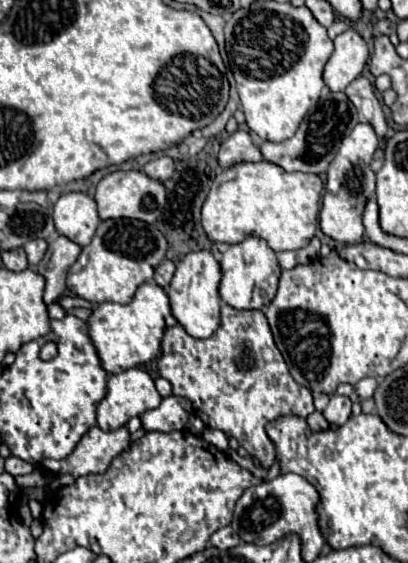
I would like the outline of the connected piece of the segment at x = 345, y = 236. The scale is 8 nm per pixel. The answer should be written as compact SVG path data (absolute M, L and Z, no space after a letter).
M358 124L350 136L342 140L336 158L330 162L326 178L326 194L322 198L320 228L326 236L340 244L358 244L364 238L362 212L368 198L374 196L374 172L370 170L370 160L378 148L378 136L372 124Z

